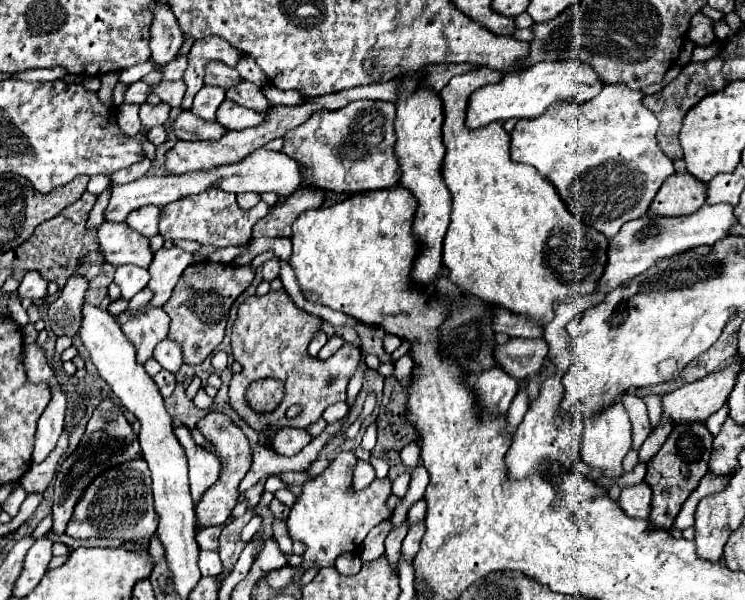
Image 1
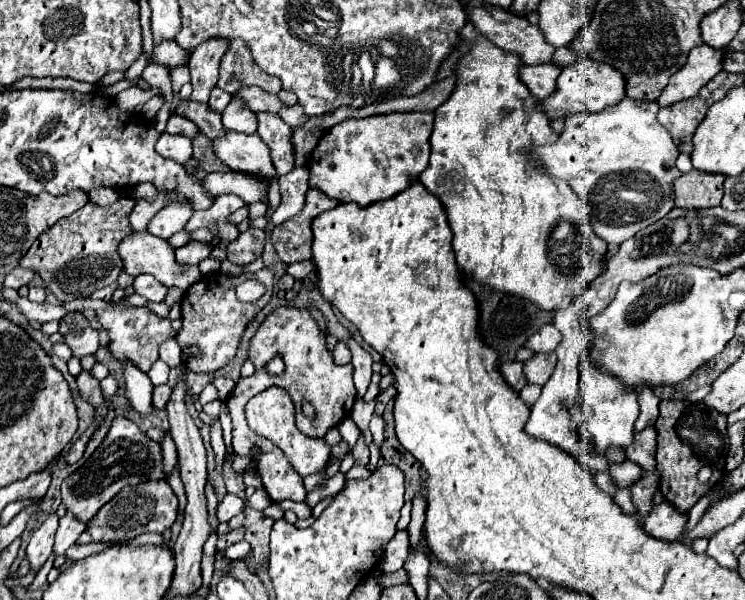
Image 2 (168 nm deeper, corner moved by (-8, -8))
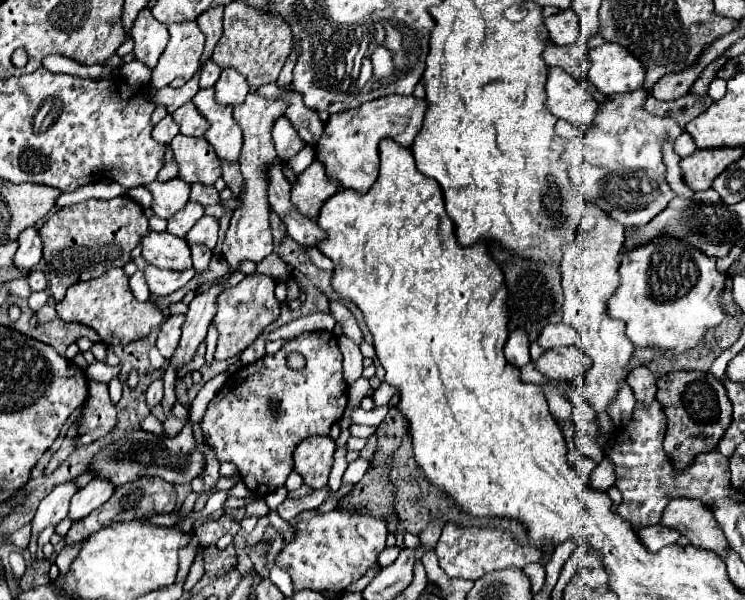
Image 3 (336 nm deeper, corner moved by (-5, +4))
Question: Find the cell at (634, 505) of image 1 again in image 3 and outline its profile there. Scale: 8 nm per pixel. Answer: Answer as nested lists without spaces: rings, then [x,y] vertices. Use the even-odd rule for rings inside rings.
[[[671,500],[663,514],[663,526],[677,528],[689,542],[697,548],[705,548],[717,552],[717,556],[725,558],[729,544],[721,526],[715,522],[713,514],[697,500]]]

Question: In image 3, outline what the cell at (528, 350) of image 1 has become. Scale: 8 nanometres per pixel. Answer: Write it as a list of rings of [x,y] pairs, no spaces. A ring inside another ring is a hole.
[[[581,346],[553,348],[553,350],[547,350],[535,362],[535,366],[547,378],[569,380],[579,384],[581,380],[585,380],[585,368],[589,368],[589,358],[585,356],[585,352],[581,352]]]

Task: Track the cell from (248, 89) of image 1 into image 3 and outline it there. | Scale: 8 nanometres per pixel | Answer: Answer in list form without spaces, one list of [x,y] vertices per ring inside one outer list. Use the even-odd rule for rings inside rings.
[[[281,116],[277,120],[277,124],[273,126],[273,140],[275,140],[277,156],[281,160],[293,158],[305,146],[305,142],[299,138],[297,130],[293,128],[293,124],[285,116]]]

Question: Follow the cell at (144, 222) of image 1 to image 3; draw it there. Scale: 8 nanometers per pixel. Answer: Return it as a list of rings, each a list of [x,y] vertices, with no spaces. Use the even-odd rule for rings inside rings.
[[[169,180],[169,182],[153,182],[145,184],[145,188],[153,194],[153,212],[159,218],[171,218],[175,212],[179,212],[187,202],[189,202],[189,190],[191,186],[185,184],[183,180]]]

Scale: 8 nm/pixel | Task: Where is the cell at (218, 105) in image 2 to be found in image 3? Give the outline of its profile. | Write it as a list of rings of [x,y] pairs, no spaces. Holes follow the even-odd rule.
[[[207,60],[201,68],[201,74],[199,74],[199,86],[201,88],[211,88],[219,80],[219,72],[221,72],[221,68],[217,68],[217,64]]]

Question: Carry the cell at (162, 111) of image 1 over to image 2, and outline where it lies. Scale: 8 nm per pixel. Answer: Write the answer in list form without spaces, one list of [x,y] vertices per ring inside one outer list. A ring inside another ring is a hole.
[[[172,114],[172,116],[168,118],[168,122],[166,122],[166,132],[168,132],[168,134],[182,134],[182,136],[192,138],[192,136],[198,132],[198,128],[196,128],[196,124],[192,124],[188,118]]]

